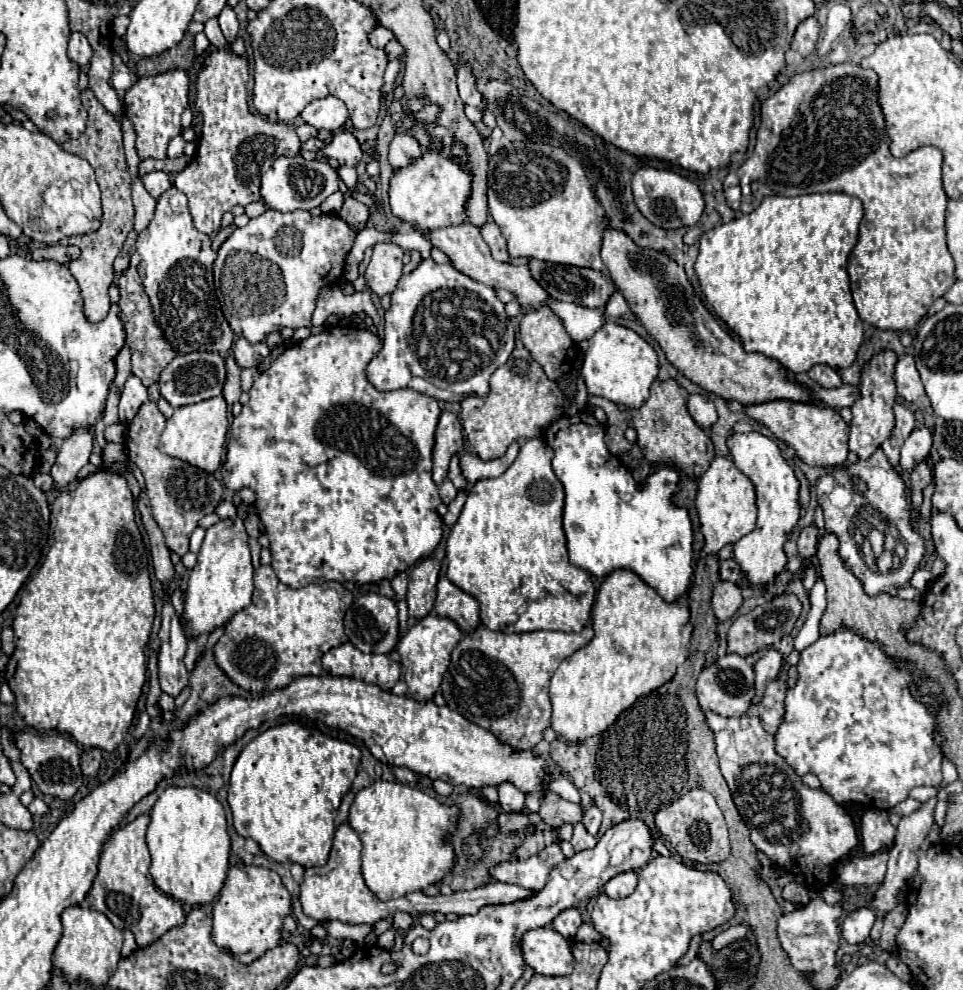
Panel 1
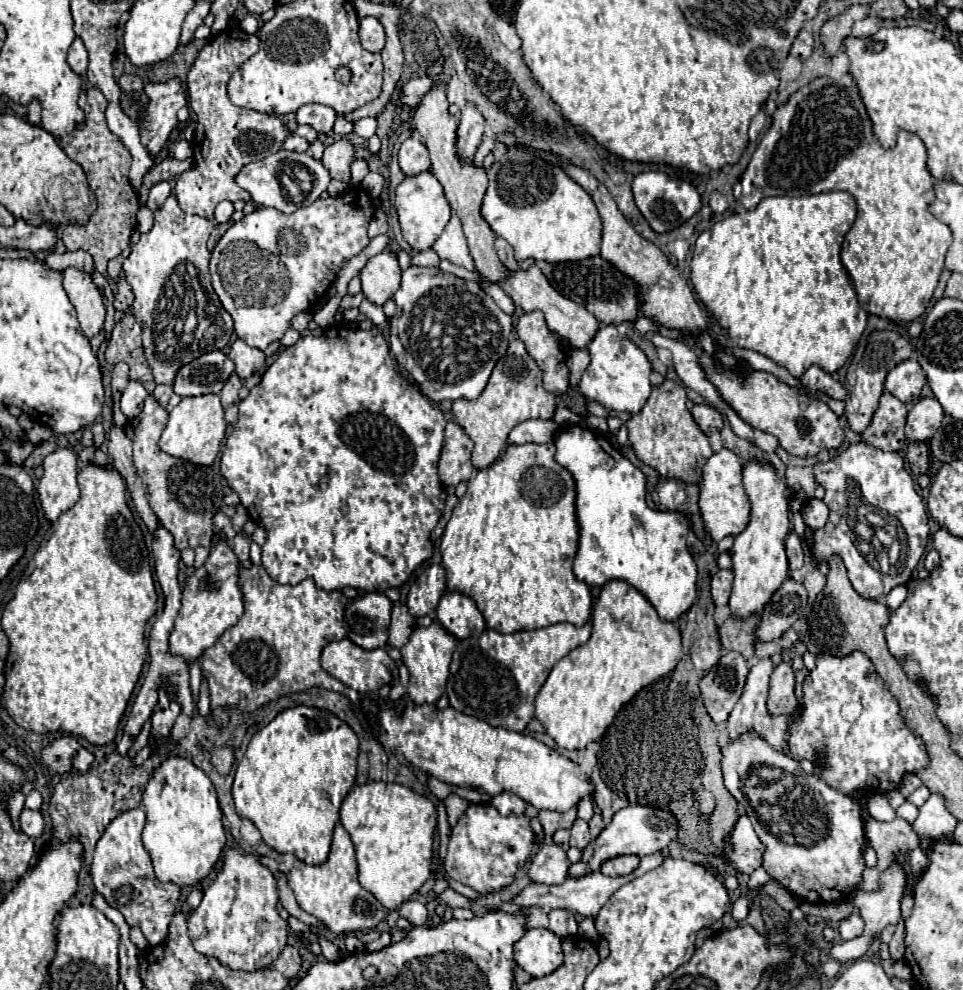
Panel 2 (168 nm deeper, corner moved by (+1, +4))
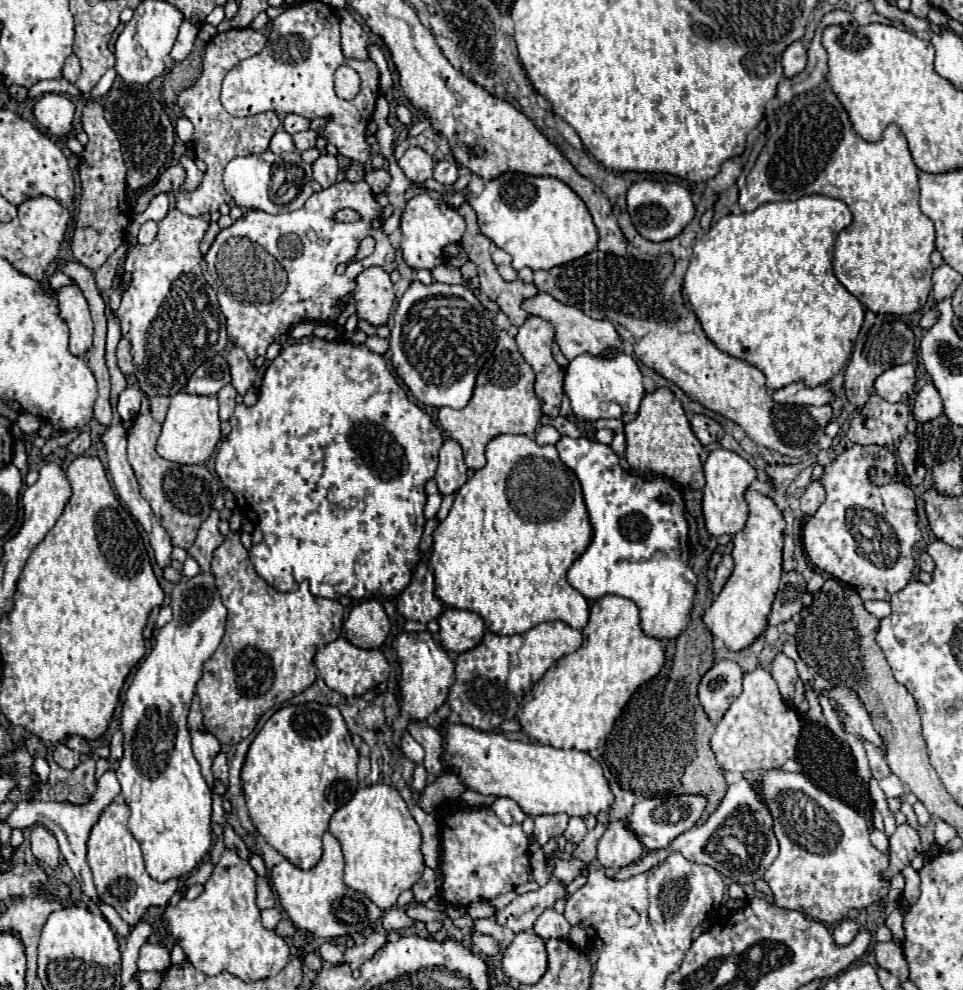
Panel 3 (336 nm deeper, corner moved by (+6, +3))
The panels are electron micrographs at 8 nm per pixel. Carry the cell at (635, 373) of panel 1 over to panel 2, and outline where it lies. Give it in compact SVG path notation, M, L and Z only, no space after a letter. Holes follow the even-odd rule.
M603 325L589 345L589 357L589 367L585 369L579 383L581 395L589 401L601 403L607 411L627 411L635 415L651 393L651 363L647 361L645 353L629 339L619 341L615 325Z

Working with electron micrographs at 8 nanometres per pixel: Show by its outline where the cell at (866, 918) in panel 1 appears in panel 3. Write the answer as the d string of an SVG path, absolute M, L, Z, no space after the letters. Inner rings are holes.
M844 918L844 920L840 920L838 924L836 924L836 928L834 928L834 940L836 940L836 944L840 944L840 946L844 946L844 944L850 944L852 940L854 940L854 936L858 934L858 926L856 926L856 922L854 920L850 920L850 918Z

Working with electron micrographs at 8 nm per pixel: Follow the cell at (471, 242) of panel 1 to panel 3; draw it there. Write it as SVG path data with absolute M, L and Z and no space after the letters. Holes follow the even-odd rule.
M538 292L534 298L524 300L524 310L532 316L548 320L554 326L556 342L558 342L562 354L568 360L572 360L572 358L576 358L578 354L584 354L584 352L600 354L608 346L612 346L612 348L616 348L616 352L620 352L620 336L608 320L594 320L594 318L586 316L584 312L580 312L578 308L572 308L568 304L560 304L556 298L548 296L548 292Z

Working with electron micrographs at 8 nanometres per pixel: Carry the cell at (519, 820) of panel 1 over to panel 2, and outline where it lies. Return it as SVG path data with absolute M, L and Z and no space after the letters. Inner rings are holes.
M471 805L451 831L445 871L451 879L479 893L497 893L513 883L515 873L531 855L533 841L535 835L529 827L527 815L501 817L493 805Z

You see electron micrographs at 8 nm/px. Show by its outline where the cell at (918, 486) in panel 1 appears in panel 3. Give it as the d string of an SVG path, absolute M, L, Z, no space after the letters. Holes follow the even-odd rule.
M906 434L898 446L898 456L900 456L900 462L906 470L908 476L914 474L914 468L916 468L916 458L918 458L918 442L916 442L916 436L914 434Z

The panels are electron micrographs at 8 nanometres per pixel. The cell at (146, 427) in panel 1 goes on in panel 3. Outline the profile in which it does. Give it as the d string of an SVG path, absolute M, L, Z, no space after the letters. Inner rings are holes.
M150 412L138 414L128 430L128 462L134 468L136 480L140 484L140 494L152 506L152 512L166 528L174 546L188 550L198 534L200 524L208 518L216 492L220 490L218 480L208 472L206 466L182 466L168 462L154 450L160 434L160 422L152 418Z

